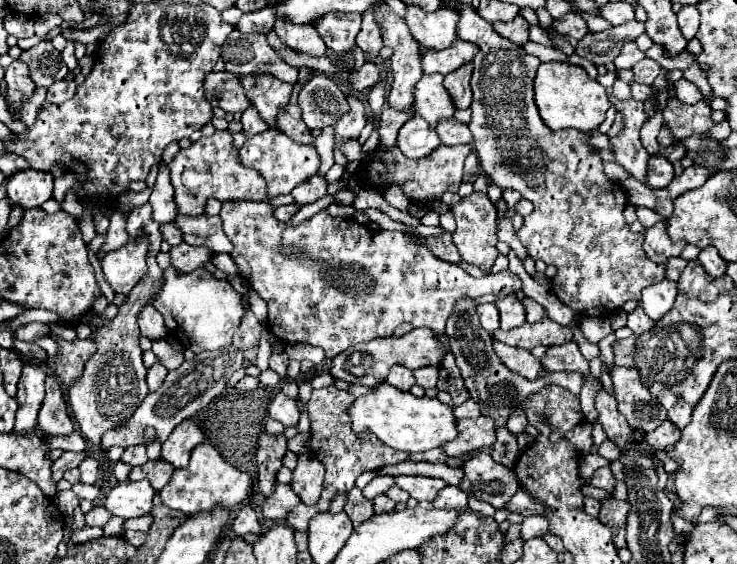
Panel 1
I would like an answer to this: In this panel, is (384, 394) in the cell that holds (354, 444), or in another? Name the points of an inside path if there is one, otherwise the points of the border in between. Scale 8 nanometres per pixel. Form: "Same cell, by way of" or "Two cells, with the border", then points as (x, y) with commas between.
Two cells, with the border (356, 399), (349, 409), (352, 428), (355, 430), (355, 433), (371, 432), (385, 445), (410, 454)

